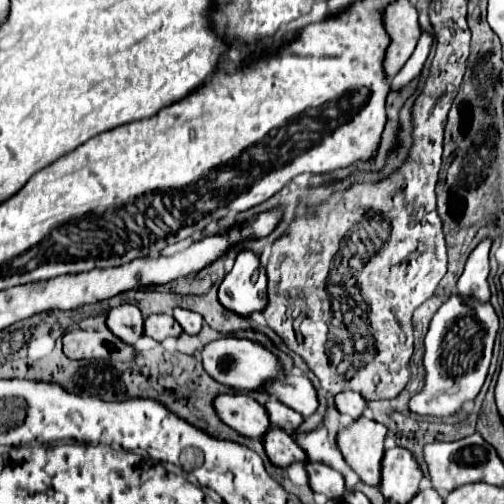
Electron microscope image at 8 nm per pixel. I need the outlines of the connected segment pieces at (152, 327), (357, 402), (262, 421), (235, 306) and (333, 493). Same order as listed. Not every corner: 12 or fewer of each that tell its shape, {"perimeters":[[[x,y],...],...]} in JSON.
{"perimeters":[[[168,314],[144,320],[144,334],[162,342],[182,328]],[[340,392],[334,406],[340,414],[362,416],[366,402],[358,392]],[[220,394],[216,416],[248,438],[270,428],[248,394]],[[240,252],[218,288],[226,310],[250,318],[268,306],[266,272]],[[304,462],[310,488],[328,498],[344,494],[340,472],[322,462]]]}

